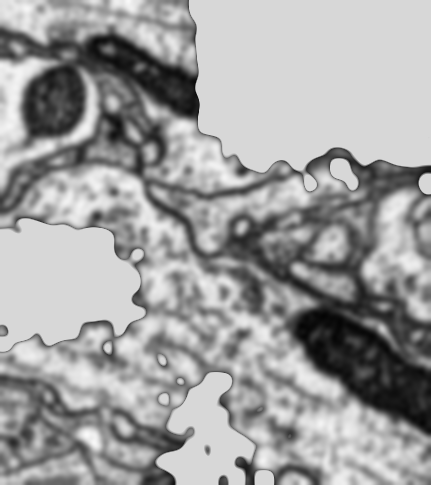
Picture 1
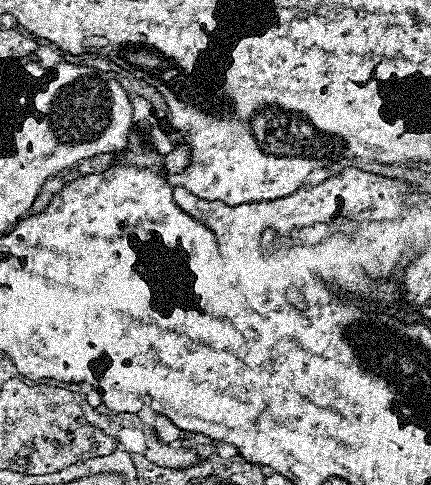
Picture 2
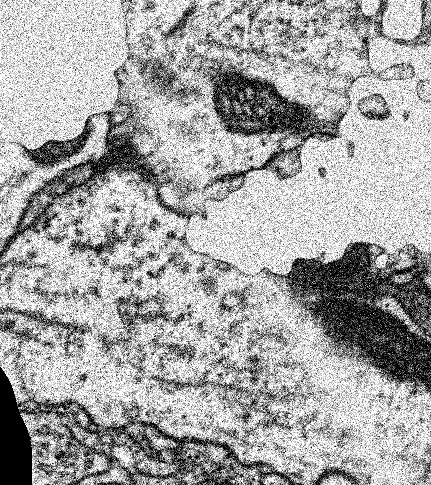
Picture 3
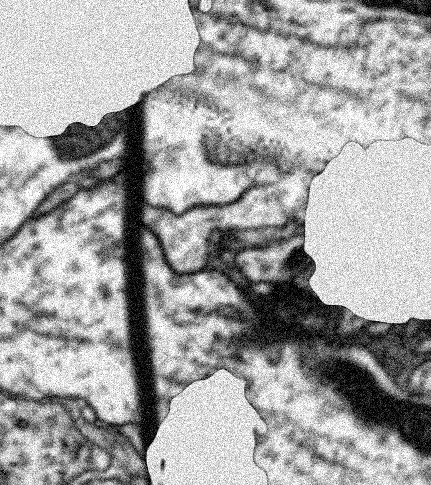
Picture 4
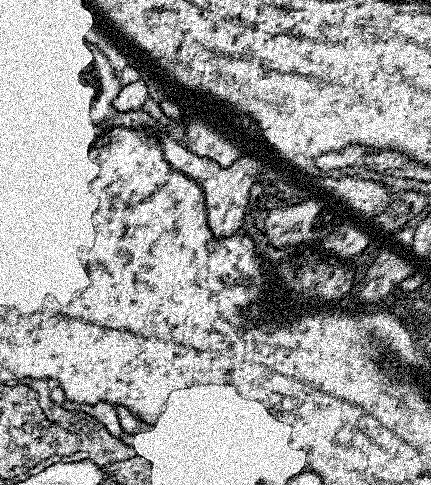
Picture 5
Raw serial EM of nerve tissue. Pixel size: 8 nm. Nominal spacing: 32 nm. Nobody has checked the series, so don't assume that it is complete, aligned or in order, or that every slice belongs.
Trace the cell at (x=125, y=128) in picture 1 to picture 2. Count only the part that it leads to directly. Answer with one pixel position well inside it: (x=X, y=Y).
(x=159, y=141)

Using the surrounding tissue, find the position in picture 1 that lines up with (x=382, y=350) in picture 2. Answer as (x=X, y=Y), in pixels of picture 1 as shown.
(x=337, y=344)

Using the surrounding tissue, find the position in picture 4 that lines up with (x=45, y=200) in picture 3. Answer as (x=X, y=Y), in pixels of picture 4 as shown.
(x=65, y=192)

